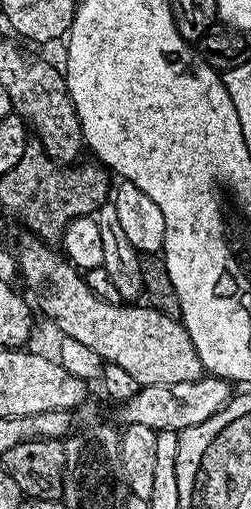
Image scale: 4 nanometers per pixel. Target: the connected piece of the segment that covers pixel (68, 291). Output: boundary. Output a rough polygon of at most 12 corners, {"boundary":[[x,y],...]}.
{"boundary":[[21,236],[27,294],[140,387],[205,374],[179,318],[102,301],[55,246]]}

